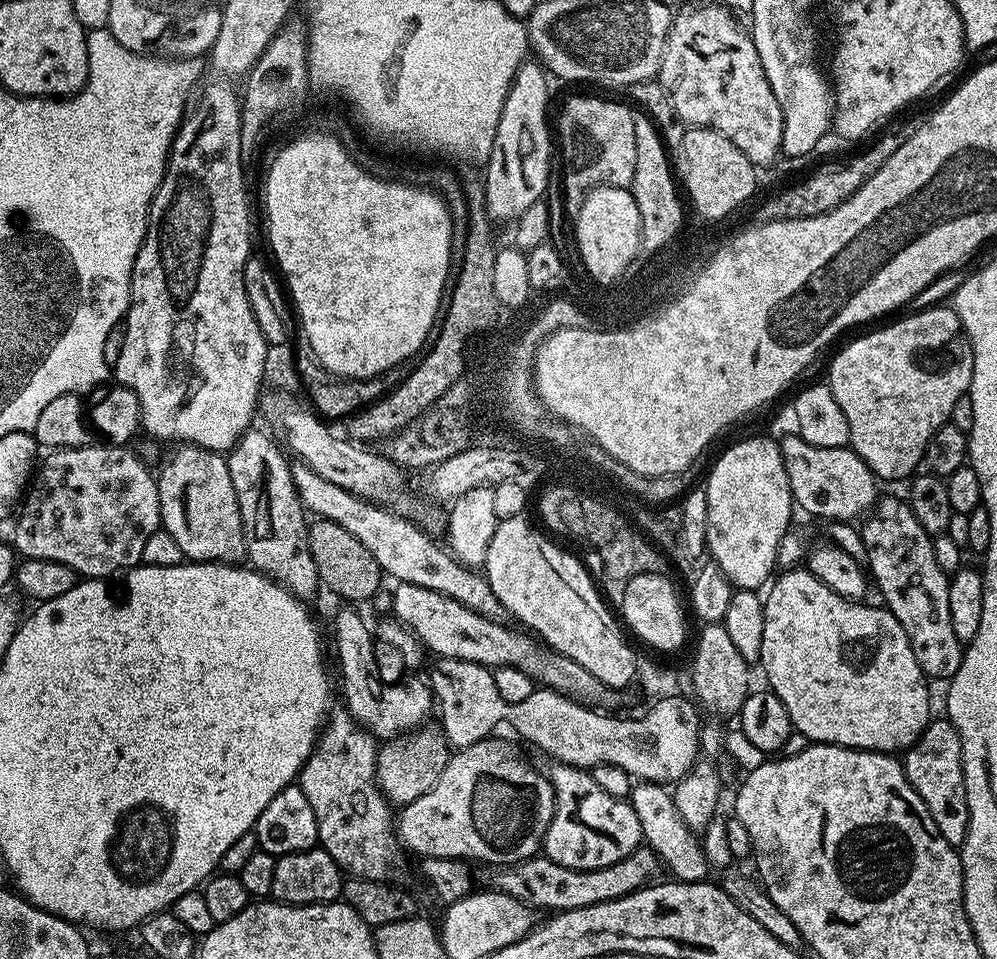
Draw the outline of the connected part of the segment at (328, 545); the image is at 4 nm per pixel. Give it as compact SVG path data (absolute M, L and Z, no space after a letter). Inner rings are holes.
M319 518L313 519L308 525L308 541L310 554L314 554L314 566L318 570L321 585L329 588L336 596L341 596L344 602L360 602L368 600L380 588L382 573L378 562L374 562L374 554L354 538L347 530L342 530L338 522L330 522Z

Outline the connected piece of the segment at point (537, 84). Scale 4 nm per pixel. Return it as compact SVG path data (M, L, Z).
M525 62L517 68L515 78L508 86L506 102L500 107L498 130L492 133L492 152L486 158L488 169L482 173L488 215L493 221L515 221L516 217L522 214L522 210L526 210L526 206L534 206L534 202L541 199L545 195L543 192L548 188L552 152L554 156L554 136L550 131L550 116L548 120L548 80L550 81L550 76L543 64Z

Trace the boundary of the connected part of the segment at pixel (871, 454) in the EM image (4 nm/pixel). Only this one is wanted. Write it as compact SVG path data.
M955 307L928 308L877 332L852 340L832 360L826 383L850 426L850 447L881 481L907 481L921 467L927 443L943 424L952 419L958 398L967 396L974 374L972 347Z

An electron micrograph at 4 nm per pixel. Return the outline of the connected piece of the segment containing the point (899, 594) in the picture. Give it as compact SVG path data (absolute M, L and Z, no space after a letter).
M888 496L885 500L884 497L877 499L875 508L871 509L863 524L866 568L875 587L877 584L884 595L883 607L892 612L894 618L898 618L902 630L906 630L906 638L910 638L910 650L914 650L914 658L918 658L918 666L924 671L925 677L941 682L951 680L954 674L958 674L958 666L962 666L964 648L958 634L954 634L953 624L950 623L950 576L942 570L942 566L938 566L938 558L934 558L933 537L928 536L926 530L922 530L922 525L918 523L918 518L914 518L914 510L907 499L900 497L899 500L896 496Z

